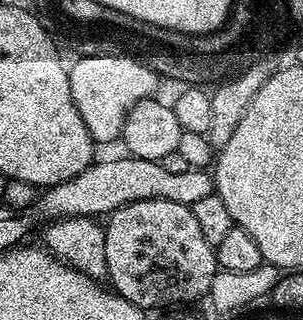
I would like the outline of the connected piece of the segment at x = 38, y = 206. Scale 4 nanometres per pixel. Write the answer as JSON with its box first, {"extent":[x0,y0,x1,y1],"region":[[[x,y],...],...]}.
{"extent":[31,157,214,224],"region":[[[124,157],[94,161],[81,174],[44,189],[32,205],[31,211],[34,217],[41,224],[69,217],[101,218],[133,201],[165,200],[190,206],[198,199],[214,195],[214,177],[206,169],[169,173],[166,169],[162,169],[156,160]]]}

